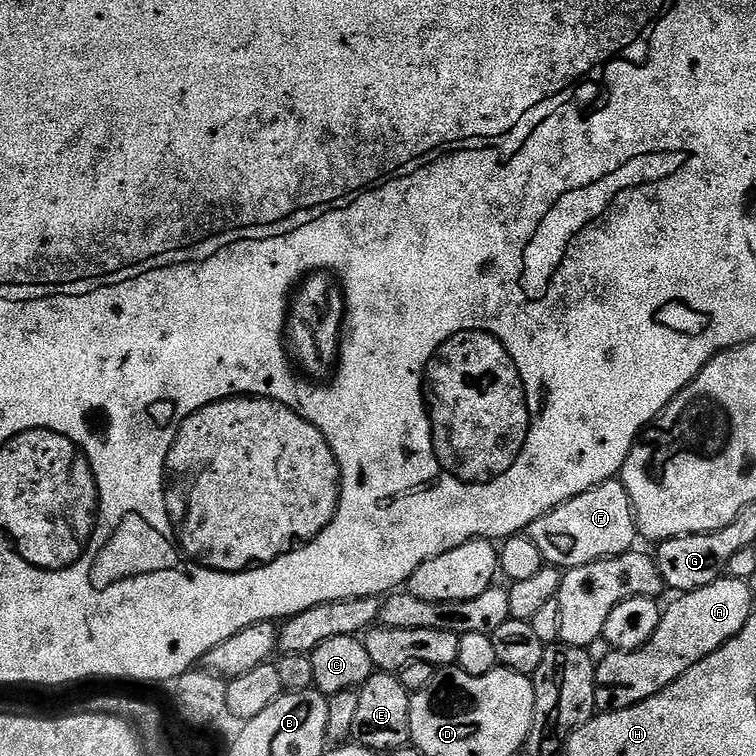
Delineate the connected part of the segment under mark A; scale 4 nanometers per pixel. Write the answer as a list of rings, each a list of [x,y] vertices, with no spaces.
[[[721,578],[710,586],[677,595],[675,599],[669,608],[663,609],[658,630],[654,630],[646,646],[633,652],[609,651],[608,657],[596,665],[596,707],[600,712],[629,708],[658,694],[686,674],[690,666],[702,662],[702,658],[714,654],[714,650],[734,638],[754,614],[754,598],[747,580]]]

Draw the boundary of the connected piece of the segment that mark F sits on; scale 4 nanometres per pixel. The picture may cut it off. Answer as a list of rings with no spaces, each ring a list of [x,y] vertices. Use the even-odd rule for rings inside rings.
[[[616,478],[602,482],[598,487],[550,510],[550,514],[538,518],[526,529],[526,535],[534,546],[538,546],[538,554],[542,554],[545,565],[561,570],[631,552],[635,545],[632,543],[638,540],[632,503],[623,484]]]

